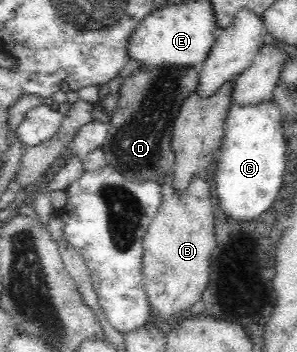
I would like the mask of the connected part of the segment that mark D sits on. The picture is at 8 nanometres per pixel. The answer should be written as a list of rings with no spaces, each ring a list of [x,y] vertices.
[[[194,67],[139,68],[123,80],[102,150],[106,165],[114,166],[125,181],[156,181],[174,165],[172,131],[183,101],[196,91],[198,70]]]

